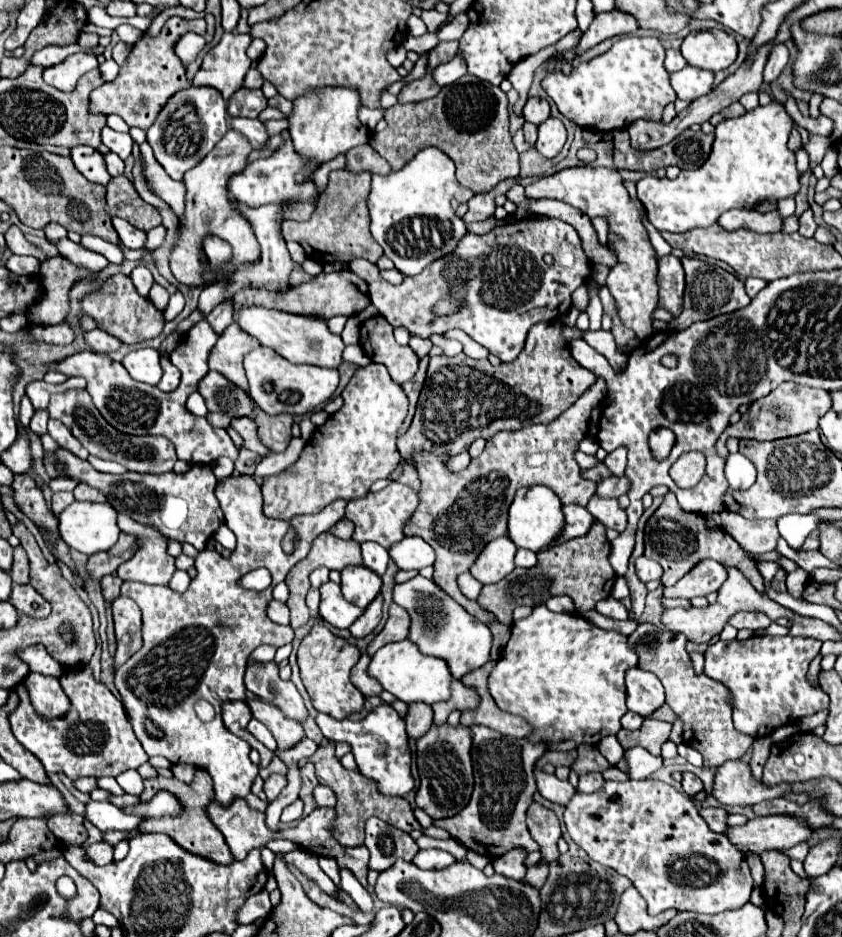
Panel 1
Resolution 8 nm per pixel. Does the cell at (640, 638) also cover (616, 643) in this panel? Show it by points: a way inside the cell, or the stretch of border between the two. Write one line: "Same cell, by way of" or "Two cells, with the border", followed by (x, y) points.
Two cells, with the border (627, 637), (628, 646), (632, 650), (635, 650), (635, 653), (638, 655), (638, 668)

